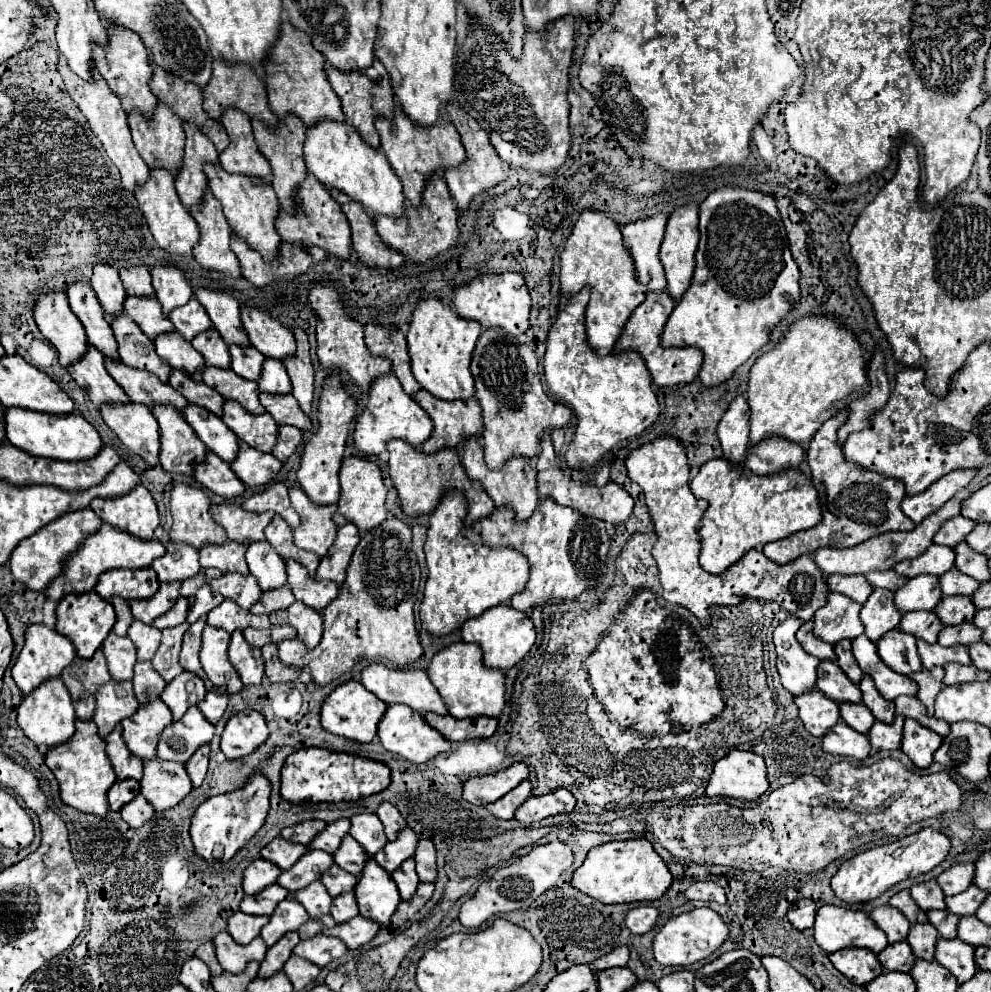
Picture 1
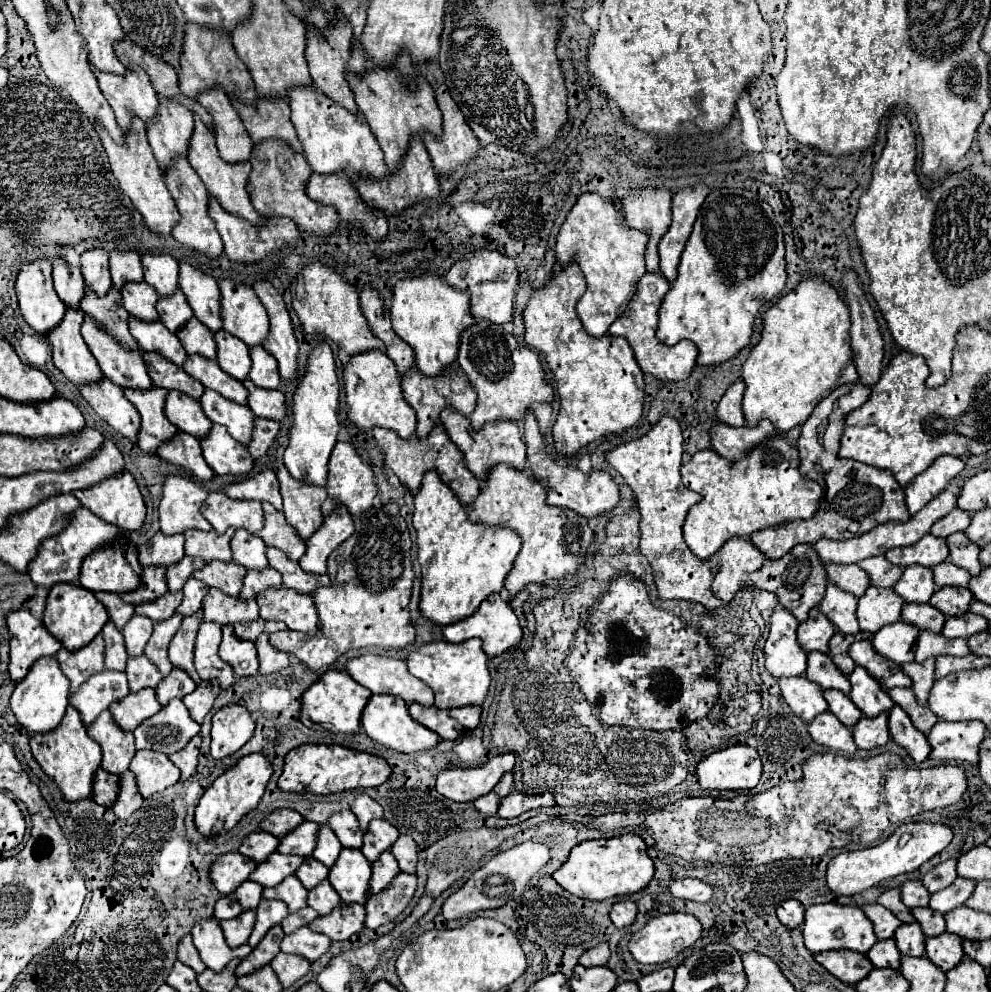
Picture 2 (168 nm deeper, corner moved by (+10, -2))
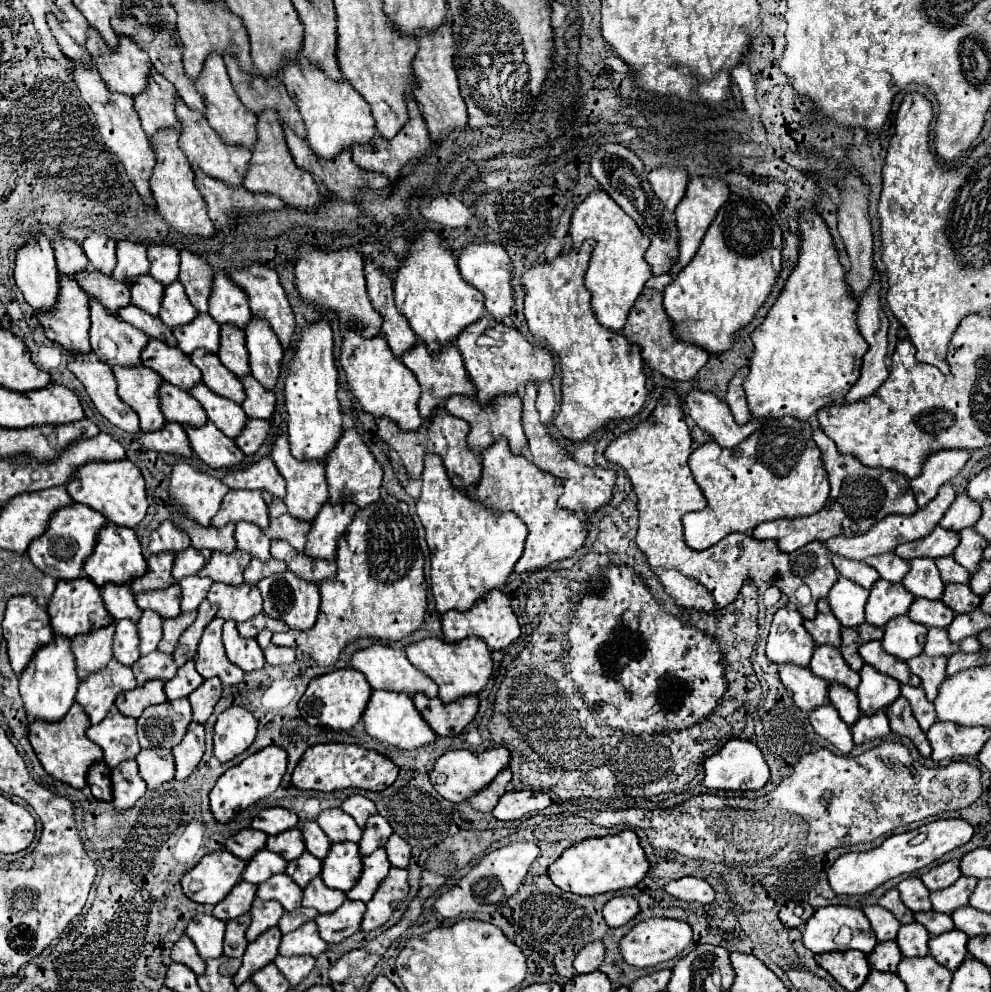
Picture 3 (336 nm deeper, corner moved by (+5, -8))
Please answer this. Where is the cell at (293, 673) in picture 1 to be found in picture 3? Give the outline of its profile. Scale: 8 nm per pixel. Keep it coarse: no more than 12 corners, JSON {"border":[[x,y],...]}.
{"border":[[268,632],[258,636],[270,666],[292,664],[294,648],[270,644]]}

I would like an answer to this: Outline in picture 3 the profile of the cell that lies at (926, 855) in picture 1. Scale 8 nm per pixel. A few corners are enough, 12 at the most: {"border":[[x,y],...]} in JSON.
{"border":[[962,818],[894,834],[828,870],[836,894],[868,894],[966,844]]}

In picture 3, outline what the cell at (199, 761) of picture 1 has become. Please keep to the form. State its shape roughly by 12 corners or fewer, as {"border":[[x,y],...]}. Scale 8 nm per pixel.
{"border":[[190,722],[172,754],[176,778],[188,778],[204,754],[204,726]]}

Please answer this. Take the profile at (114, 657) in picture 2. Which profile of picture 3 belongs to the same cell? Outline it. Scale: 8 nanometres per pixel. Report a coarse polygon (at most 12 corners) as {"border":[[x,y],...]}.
{"border":[[132,620],[116,622],[114,658],[132,666],[140,636]]}

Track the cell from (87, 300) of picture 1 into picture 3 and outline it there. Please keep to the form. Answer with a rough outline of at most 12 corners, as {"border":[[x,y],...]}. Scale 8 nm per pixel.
{"border":[[52,240],[60,274],[74,278],[88,268],[88,258],[76,240]]}

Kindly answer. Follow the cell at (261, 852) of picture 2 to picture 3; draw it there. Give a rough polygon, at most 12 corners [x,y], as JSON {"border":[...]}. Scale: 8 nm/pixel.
{"border":[[246,828],[224,842],[242,860],[264,848],[266,834]]}

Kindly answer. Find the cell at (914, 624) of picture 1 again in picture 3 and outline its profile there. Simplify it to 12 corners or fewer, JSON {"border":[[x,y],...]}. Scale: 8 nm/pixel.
{"border":[[916,598],[908,616],[946,628],[954,612],[942,600]]}

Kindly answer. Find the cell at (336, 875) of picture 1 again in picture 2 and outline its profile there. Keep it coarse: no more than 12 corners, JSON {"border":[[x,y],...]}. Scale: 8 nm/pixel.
{"border":[[309,856],[295,876],[307,890],[329,878],[329,868]]}

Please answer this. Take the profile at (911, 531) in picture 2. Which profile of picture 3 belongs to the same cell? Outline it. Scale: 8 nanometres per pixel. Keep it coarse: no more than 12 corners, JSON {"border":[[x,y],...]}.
{"border":[[952,484],[910,516],[886,516],[872,530],[826,540],[832,554],[864,560],[920,540],[956,498]]}

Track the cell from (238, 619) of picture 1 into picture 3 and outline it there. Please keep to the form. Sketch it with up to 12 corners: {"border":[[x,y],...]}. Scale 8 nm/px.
{"border":[[214,582],[216,616],[246,622],[262,612],[256,584]]}

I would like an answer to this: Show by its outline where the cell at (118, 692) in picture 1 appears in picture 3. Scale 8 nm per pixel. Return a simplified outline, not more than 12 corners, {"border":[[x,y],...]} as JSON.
{"border":[[112,658],[78,684],[76,702],[100,724],[116,696],[136,686]]}

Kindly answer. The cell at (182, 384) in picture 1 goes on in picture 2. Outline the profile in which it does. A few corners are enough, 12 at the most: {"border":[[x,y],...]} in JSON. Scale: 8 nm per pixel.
{"border":[[155,352],[143,360],[155,386],[201,400],[199,380]]}

